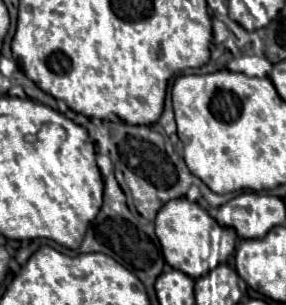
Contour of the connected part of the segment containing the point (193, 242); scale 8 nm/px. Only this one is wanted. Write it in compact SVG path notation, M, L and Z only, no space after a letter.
M186 197L172 199L158 211L156 235L166 263L192 279L202 277L202 273L209 273L219 264L226 263L228 257L234 253L234 245L238 239L232 227L220 225L204 207L188 201Z

